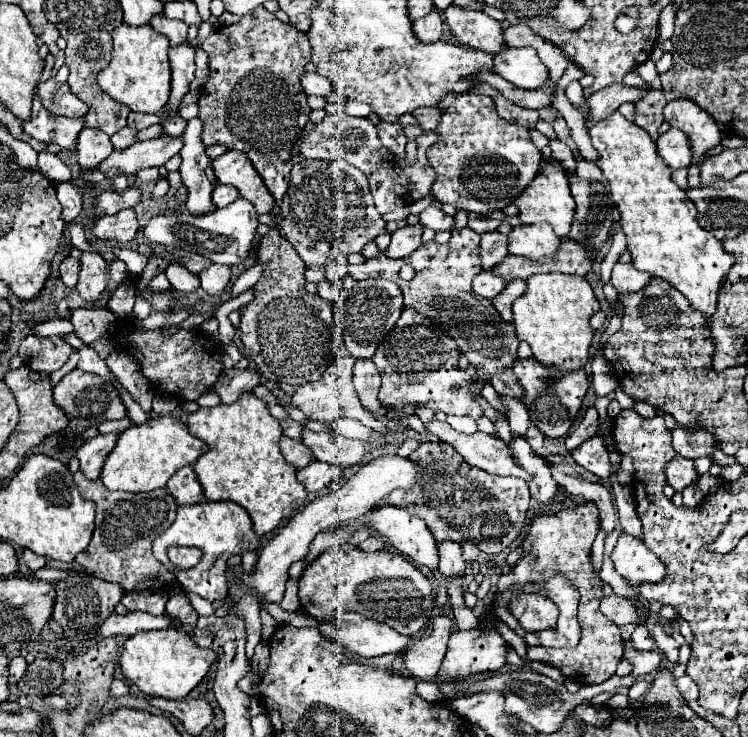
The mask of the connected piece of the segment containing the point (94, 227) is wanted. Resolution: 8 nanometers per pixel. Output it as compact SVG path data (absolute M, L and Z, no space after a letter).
M123 209L117 215L103 215L91 223L91 235L103 241L129 243L139 233L139 221L133 209Z

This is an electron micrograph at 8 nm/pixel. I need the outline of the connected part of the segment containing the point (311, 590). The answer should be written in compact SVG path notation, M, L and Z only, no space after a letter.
M343 543L327 549L321 557L311 561L299 577L299 603L313 619L331 621L331 613L357 611L367 619L399 629L401 635L419 633L433 611L433 595L429 579L395 551L367 553L355 545Z

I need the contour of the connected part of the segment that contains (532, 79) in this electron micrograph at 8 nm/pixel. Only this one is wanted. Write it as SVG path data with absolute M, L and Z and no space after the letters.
M533 47L507 49L495 55L495 73L521 89L539 89L549 79L549 69Z

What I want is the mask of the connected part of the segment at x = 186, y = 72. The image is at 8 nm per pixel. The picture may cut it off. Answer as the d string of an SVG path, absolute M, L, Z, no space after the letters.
M187 43L169 49L169 61L171 61L171 71L173 71L173 81L171 81L171 95L167 103L167 111L163 117L173 117L179 113L181 99L187 95L189 85L195 77L195 49L191 49Z

